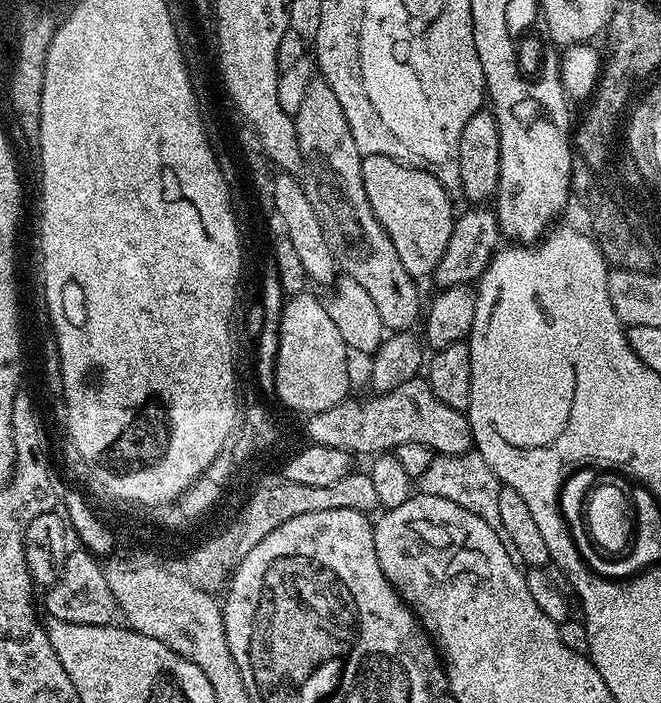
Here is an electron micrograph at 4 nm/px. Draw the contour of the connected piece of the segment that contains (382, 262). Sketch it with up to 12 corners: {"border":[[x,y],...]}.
{"border":[[327,80],[294,119],[304,192],[339,271],[385,329],[422,316],[417,281],[369,205]]}

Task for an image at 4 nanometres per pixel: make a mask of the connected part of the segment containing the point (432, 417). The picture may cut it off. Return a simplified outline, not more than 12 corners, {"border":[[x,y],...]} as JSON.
{"border":[[427,379],[315,419],[323,443],[349,454],[418,443],[473,451],[461,409]]}

